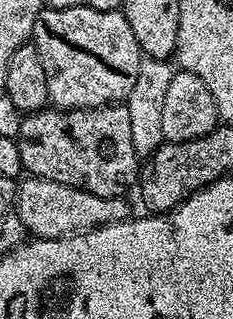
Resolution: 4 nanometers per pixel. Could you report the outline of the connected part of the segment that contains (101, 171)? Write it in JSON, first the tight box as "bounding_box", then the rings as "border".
{"bounding_box":[16,105,139,198],"border":[[[128,105],[96,106],[90,110],[36,110],[33,114],[22,117],[16,140],[19,144],[19,156],[23,156],[25,170],[34,178],[67,184],[71,188],[79,188],[95,196],[108,198],[128,195],[128,190],[138,185],[139,159],[135,144],[131,144],[131,116]]]}

